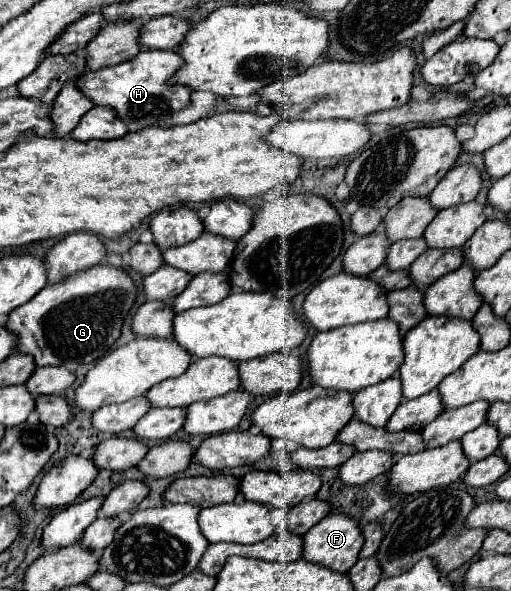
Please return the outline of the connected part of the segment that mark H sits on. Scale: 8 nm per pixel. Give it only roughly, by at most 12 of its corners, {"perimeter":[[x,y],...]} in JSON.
{"perimeter":[[146,49],[76,85],[124,123],[150,127],[190,105],[166,85],[178,53]]}

